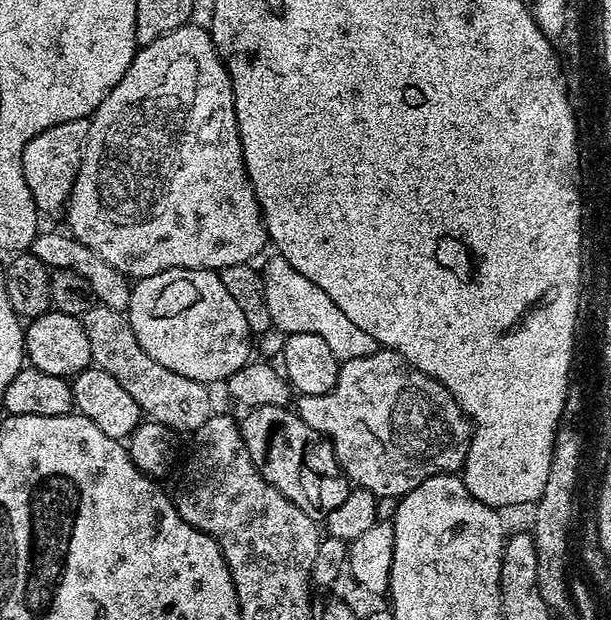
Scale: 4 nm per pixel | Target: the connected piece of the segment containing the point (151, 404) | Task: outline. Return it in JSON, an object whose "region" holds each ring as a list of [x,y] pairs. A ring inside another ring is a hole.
{"region":[[[98,302],[86,310],[82,323],[90,341],[92,364],[115,378],[129,392],[130,398],[138,402],[141,413],[149,421],[173,433],[191,434],[214,414],[209,385],[194,382],[194,378],[182,378],[182,374],[174,374],[174,370],[166,370],[166,366],[154,362],[154,358],[138,346],[138,338],[134,338],[134,330],[125,313],[110,310],[110,306]]]}

